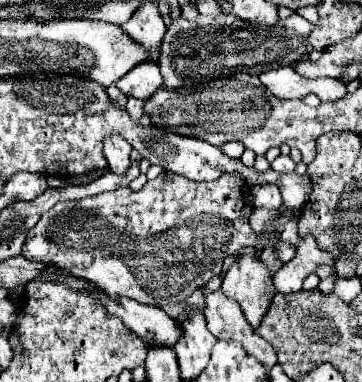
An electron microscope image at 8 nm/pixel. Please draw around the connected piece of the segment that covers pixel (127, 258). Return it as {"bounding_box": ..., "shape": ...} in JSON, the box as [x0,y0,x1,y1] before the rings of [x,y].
{"bounding_box":[22,173,256,307],"shape":[[[162,173],[138,193],[132,193],[128,187],[118,187],[116,191],[54,205],[26,235],[22,255],[28,261],[42,261],[66,269],[74,277],[94,283],[108,297],[130,297],[146,305],[166,307],[184,301],[194,289],[218,275],[228,255],[256,245],[256,233],[248,223],[252,209],[250,187],[240,173],[226,173],[210,183]]]}

